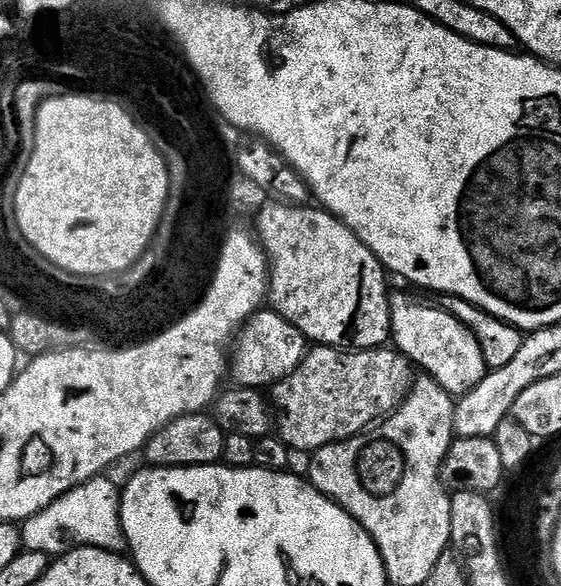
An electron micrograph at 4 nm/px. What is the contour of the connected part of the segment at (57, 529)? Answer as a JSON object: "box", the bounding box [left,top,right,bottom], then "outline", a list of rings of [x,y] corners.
{"box":[20,474,127,558],"outline":[[[106,474],[94,476],[68,494],[52,501],[43,512],[38,512],[32,519],[25,521],[20,528],[23,549],[27,552],[40,550],[52,558],[65,556],[71,548],[102,548],[105,552],[125,553],[127,546],[126,535],[122,529],[122,493],[119,485],[114,485],[108,477]]]}

